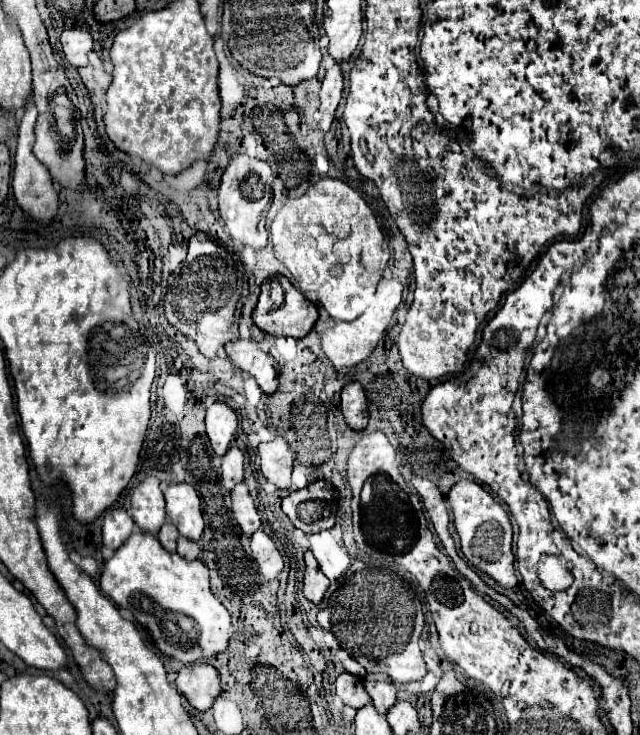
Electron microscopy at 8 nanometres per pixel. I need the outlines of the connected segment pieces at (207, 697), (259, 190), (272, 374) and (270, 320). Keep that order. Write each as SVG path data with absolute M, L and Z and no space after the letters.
M198 661L178 671L176 687L196 711L208 711L220 695L220 677L212 665Z
M234 153L230 163L222 175L218 189L218 209L224 225L230 229L230 237L240 241L242 245L250 245L254 249L262 249L266 245L268 233L264 229L268 201L272 197L272 169L262 159L252 159L246 153Z
M246 339L226 343L224 349L228 357L234 361L234 365L250 373L266 395L272 395L276 391L278 377L276 377L276 361L272 355L262 353L254 341Z
M276 277L276 279L268 279L262 283L262 293L252 311L252 319L262 331L266 331L270 335L302 339L312 331L312 327L318 319L318 307L314 303L306 301L306 297L286 277Z

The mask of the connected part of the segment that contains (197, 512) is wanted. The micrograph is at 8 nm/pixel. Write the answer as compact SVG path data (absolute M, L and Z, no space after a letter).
M172 483L166 491L166 515L178 527L180 535L198 541L204 531L204 517L200 509L198 491L188 483Z

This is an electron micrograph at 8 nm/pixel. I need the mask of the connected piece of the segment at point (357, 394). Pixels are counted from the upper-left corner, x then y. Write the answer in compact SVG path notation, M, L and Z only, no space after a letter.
M352 381L344 385L342 389L342 413L346 419L346 425L352 431L362 431L368 425L368 405L364 397L364 389L358 381Z

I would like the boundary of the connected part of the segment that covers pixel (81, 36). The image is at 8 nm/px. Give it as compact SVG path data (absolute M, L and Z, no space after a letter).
M68 29L60 35L62 51L72 67L88 65L88 53L92 51L92 35L84 29Z

